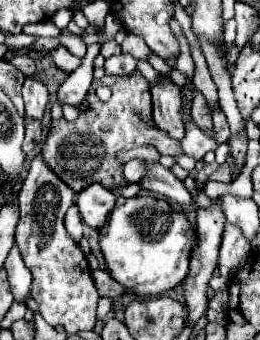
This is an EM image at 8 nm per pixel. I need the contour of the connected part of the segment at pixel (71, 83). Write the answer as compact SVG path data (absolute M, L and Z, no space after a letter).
M100 43L88 45L88 51L86 51L80 67L76 71L72 71L66 77L66 81L60 85L60 89L58 89L60 105L78 105L86 97L90 83L92 83L92 69L94 69L94 59L98 55L98 47L100 47Z

